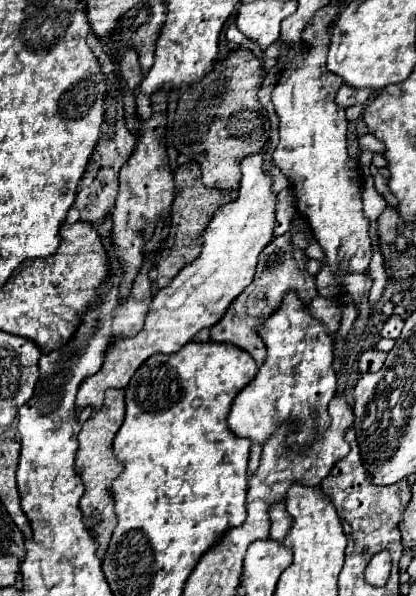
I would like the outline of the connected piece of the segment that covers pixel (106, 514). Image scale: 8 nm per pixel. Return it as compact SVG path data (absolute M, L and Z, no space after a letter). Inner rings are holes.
M108 390L102 408L84 422L82 432L78 436L78 452L76 452L76 474L84 482L84 496L80 500L80 510L84 516L86 528L94 534L98 542L98 558L104 558L112 530L116 528L116 514L114 514L114 500L112 500L112 480L122 472L122 464L114 458L112 440L122 426L124 420L124 390Z

